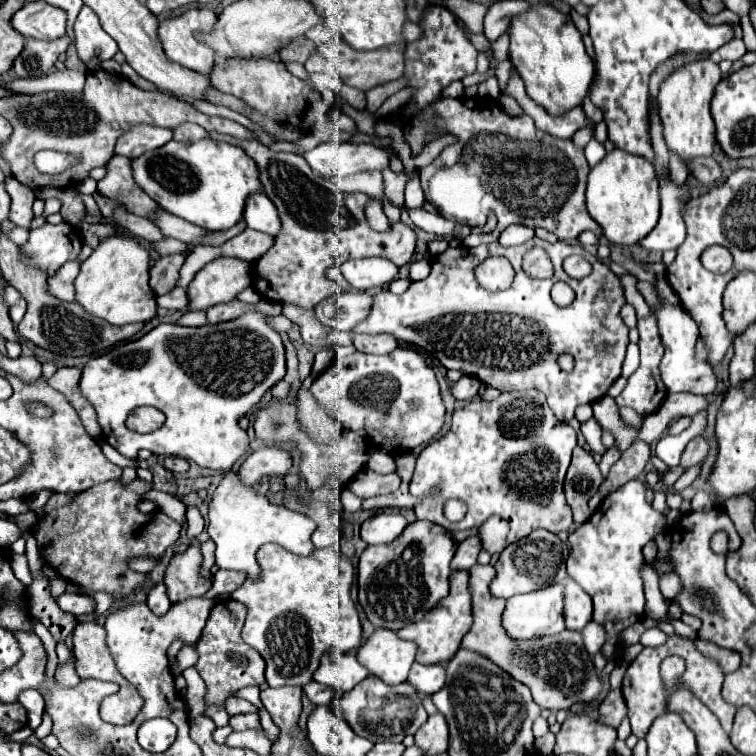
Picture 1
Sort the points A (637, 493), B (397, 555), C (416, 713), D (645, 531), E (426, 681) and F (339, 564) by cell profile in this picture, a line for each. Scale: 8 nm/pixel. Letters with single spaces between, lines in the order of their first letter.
A D
B
C
E
F

